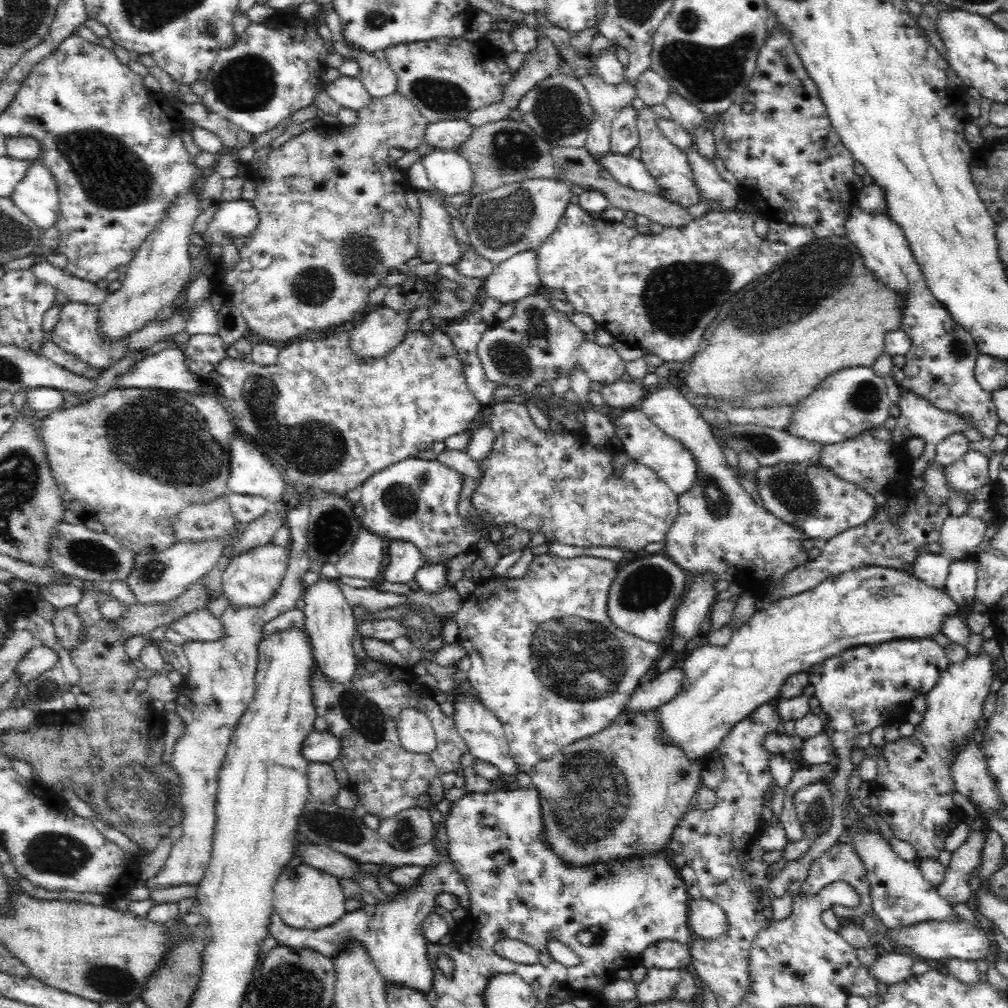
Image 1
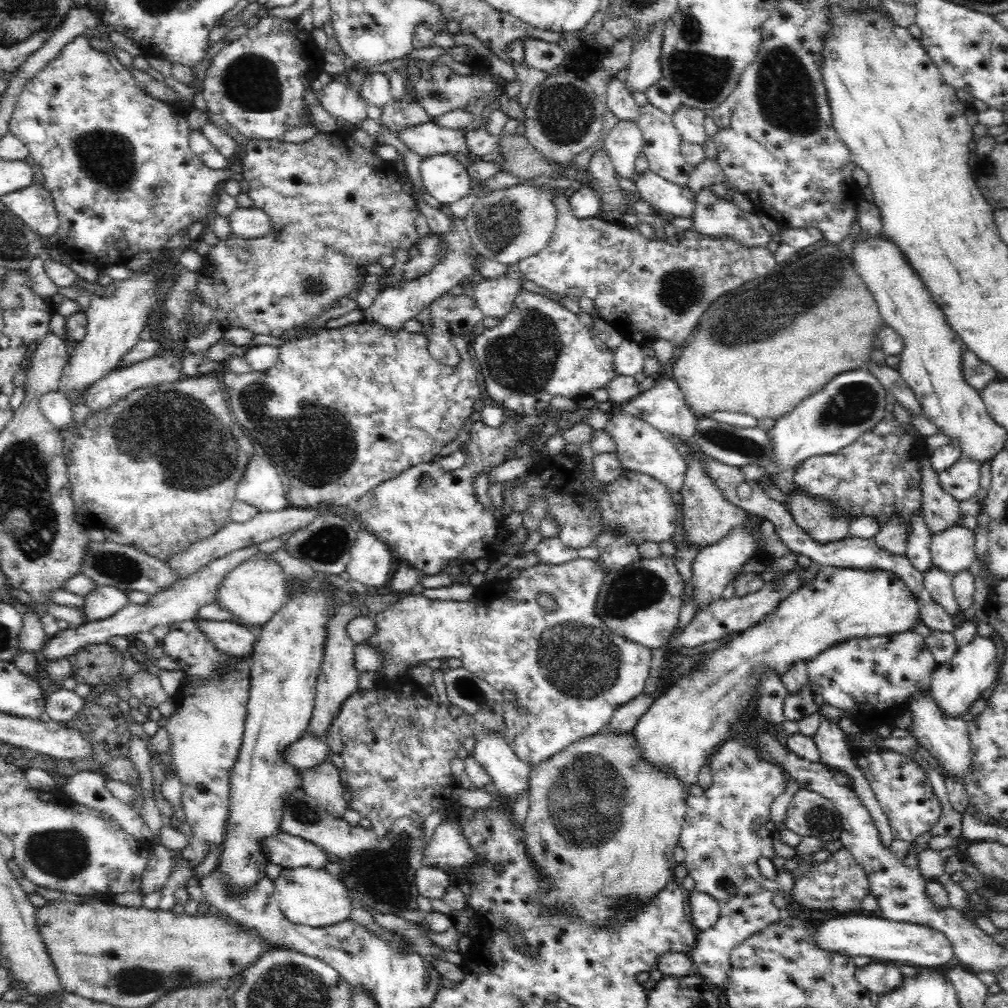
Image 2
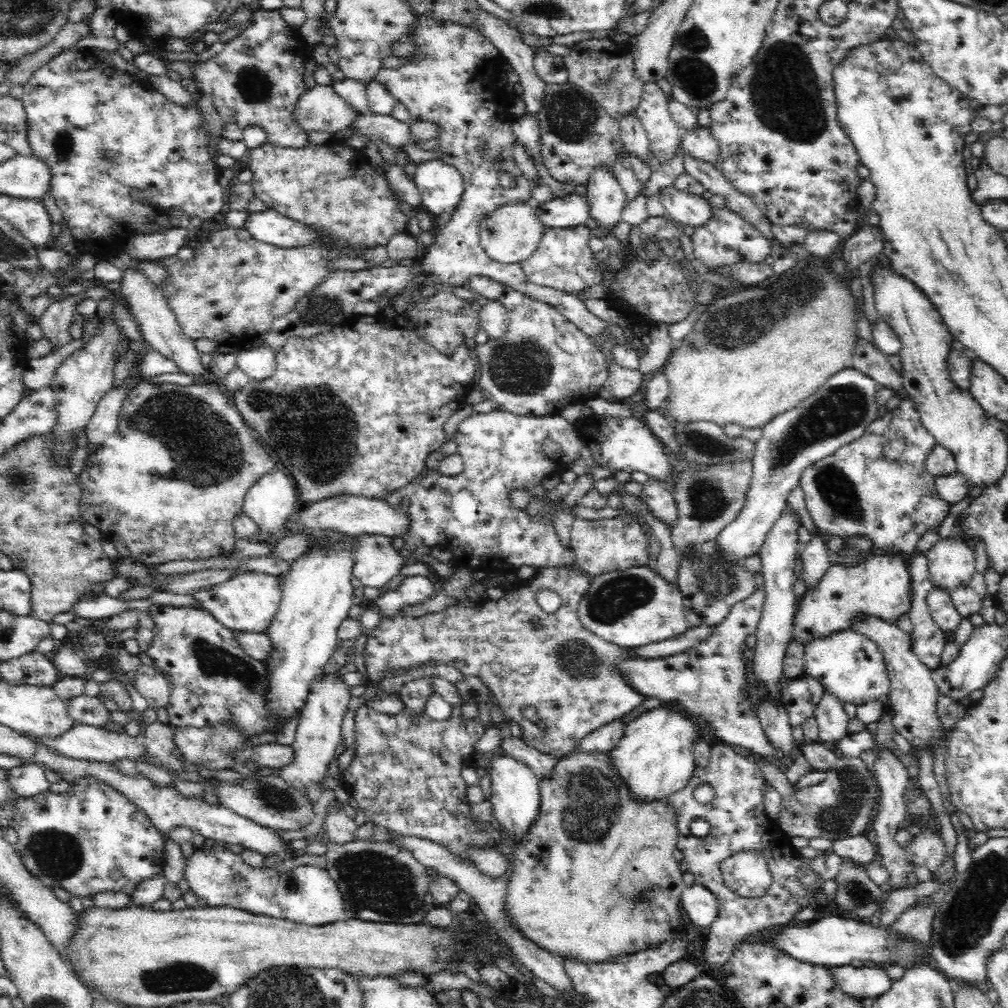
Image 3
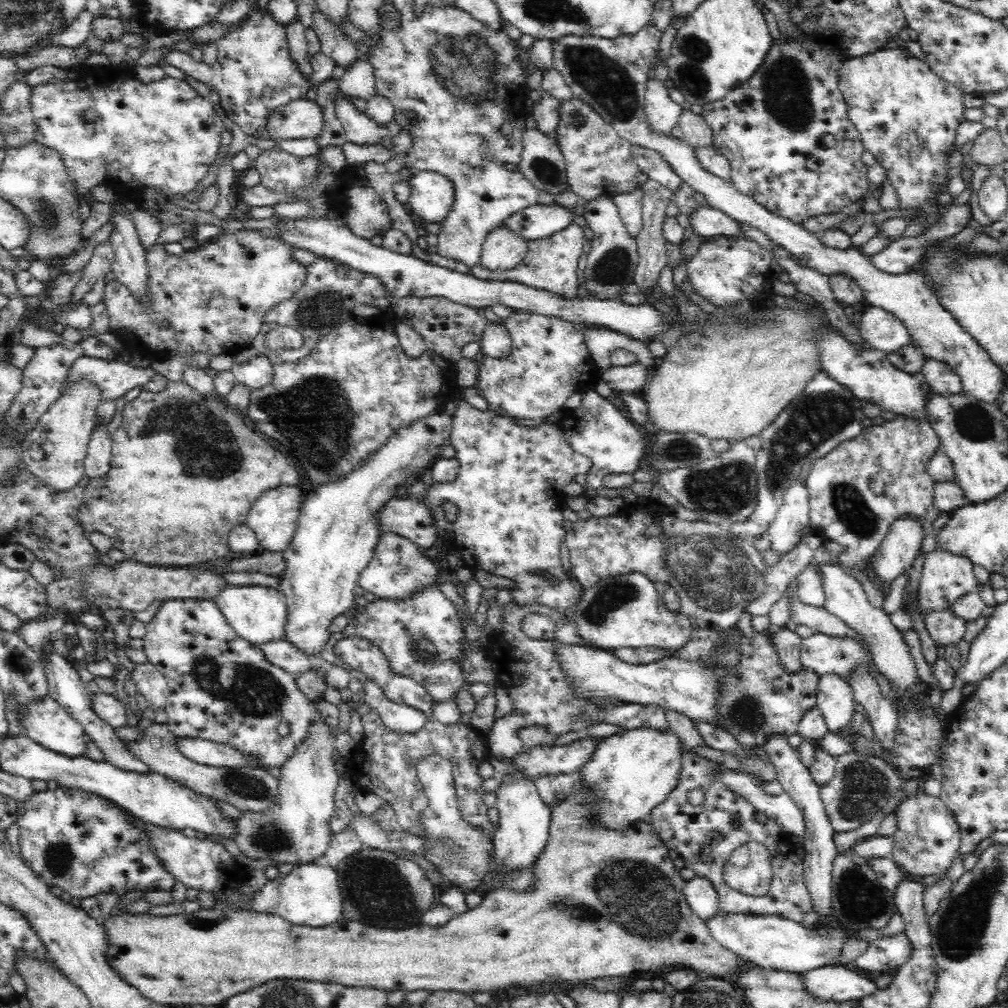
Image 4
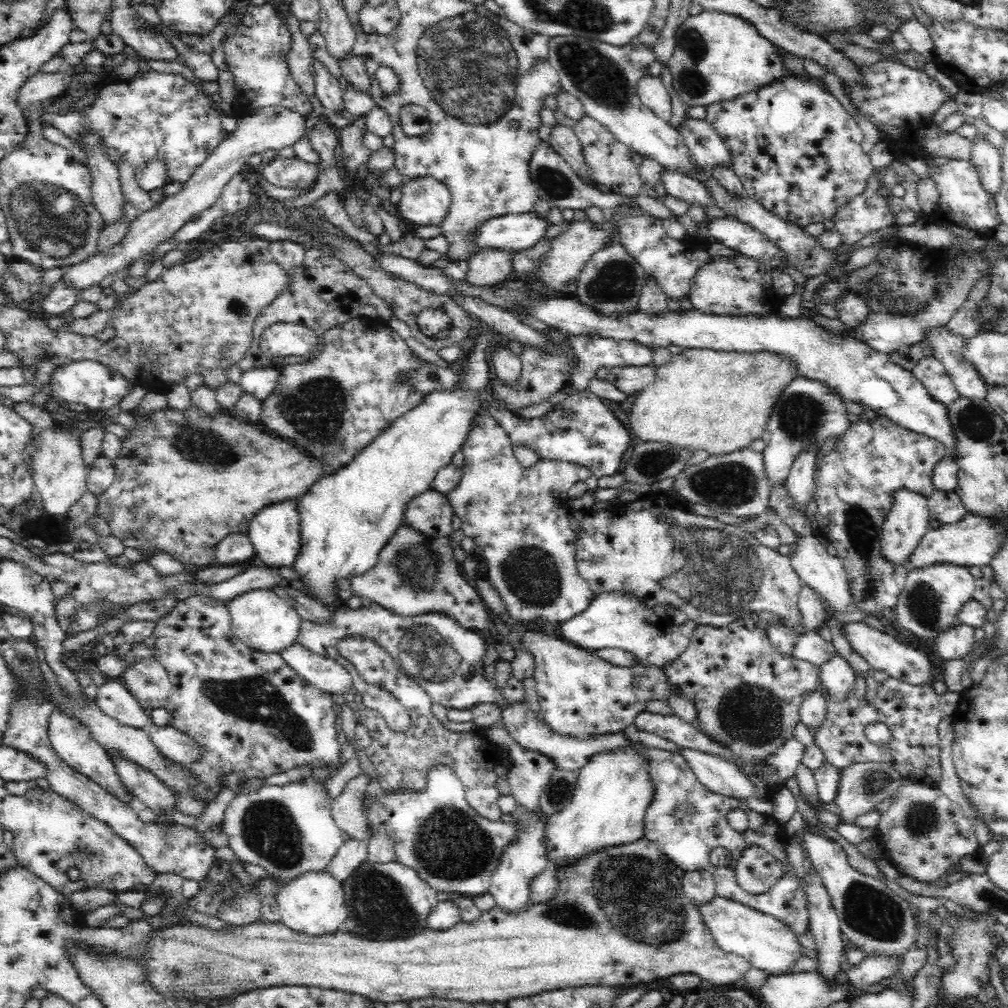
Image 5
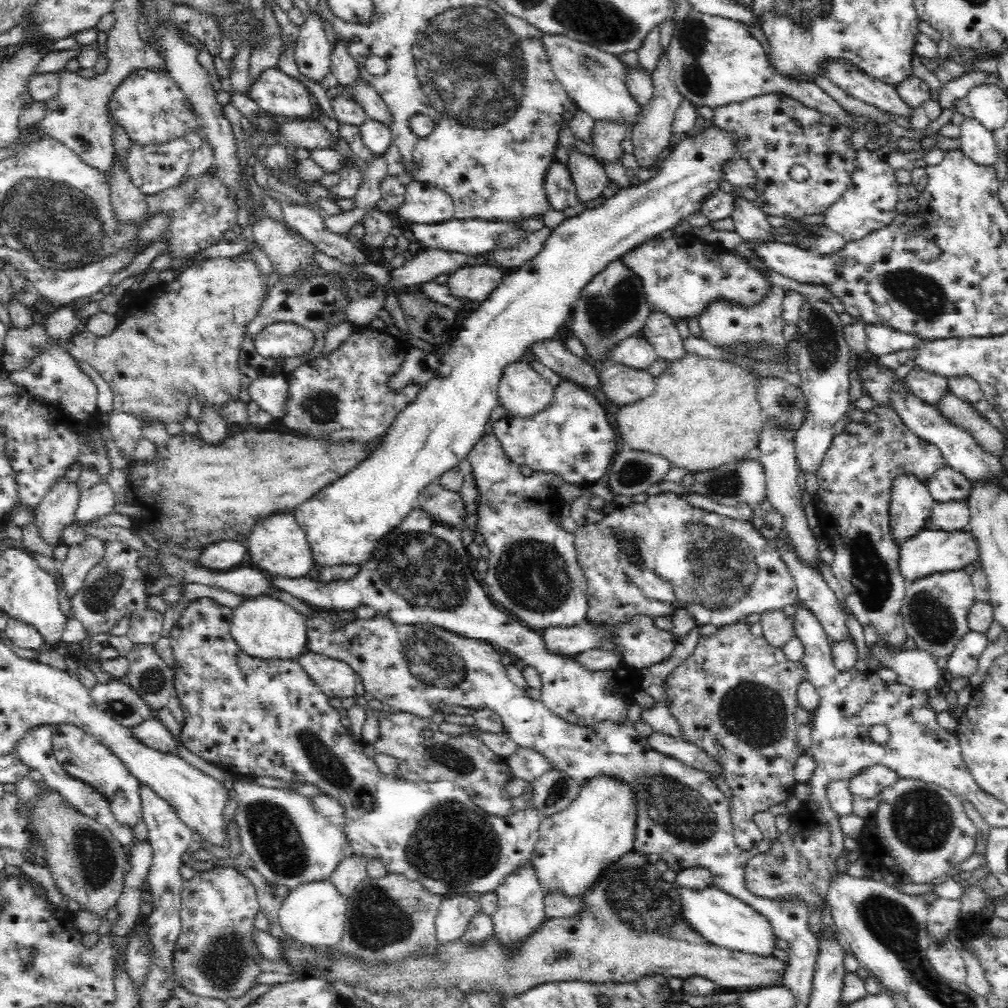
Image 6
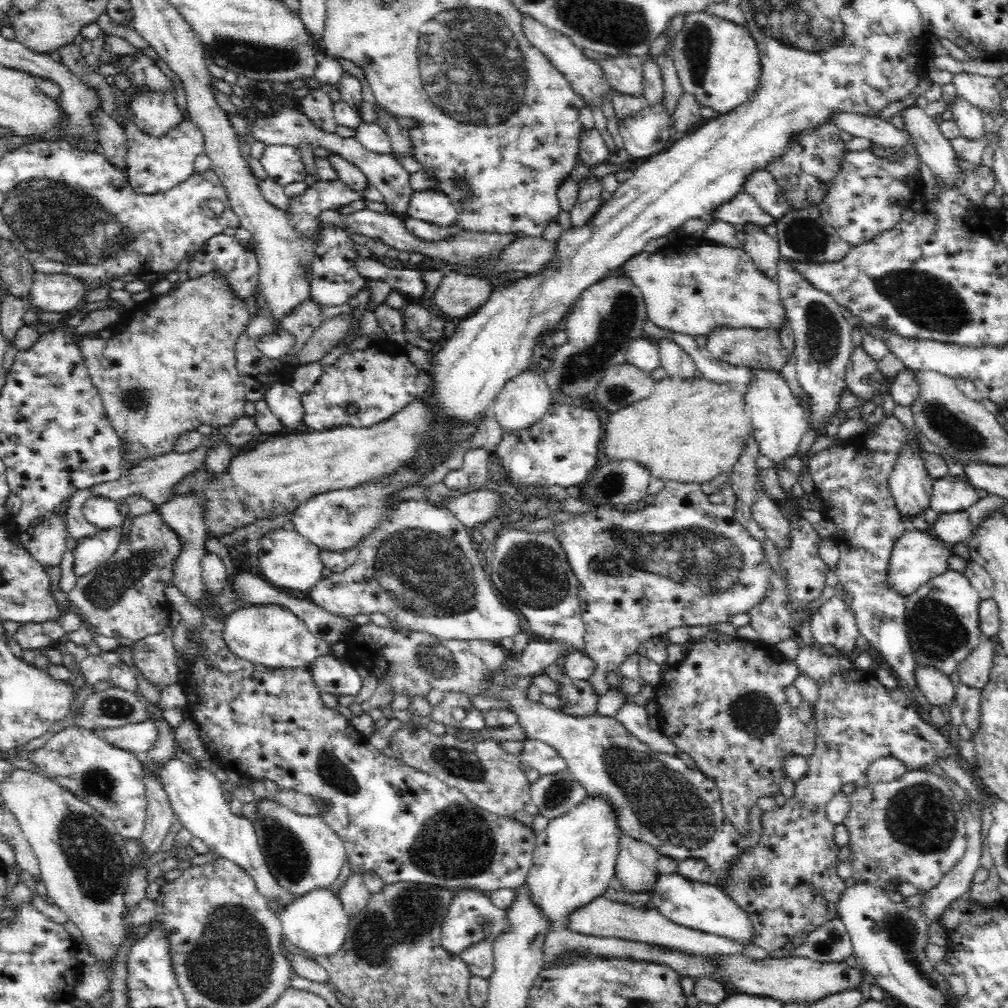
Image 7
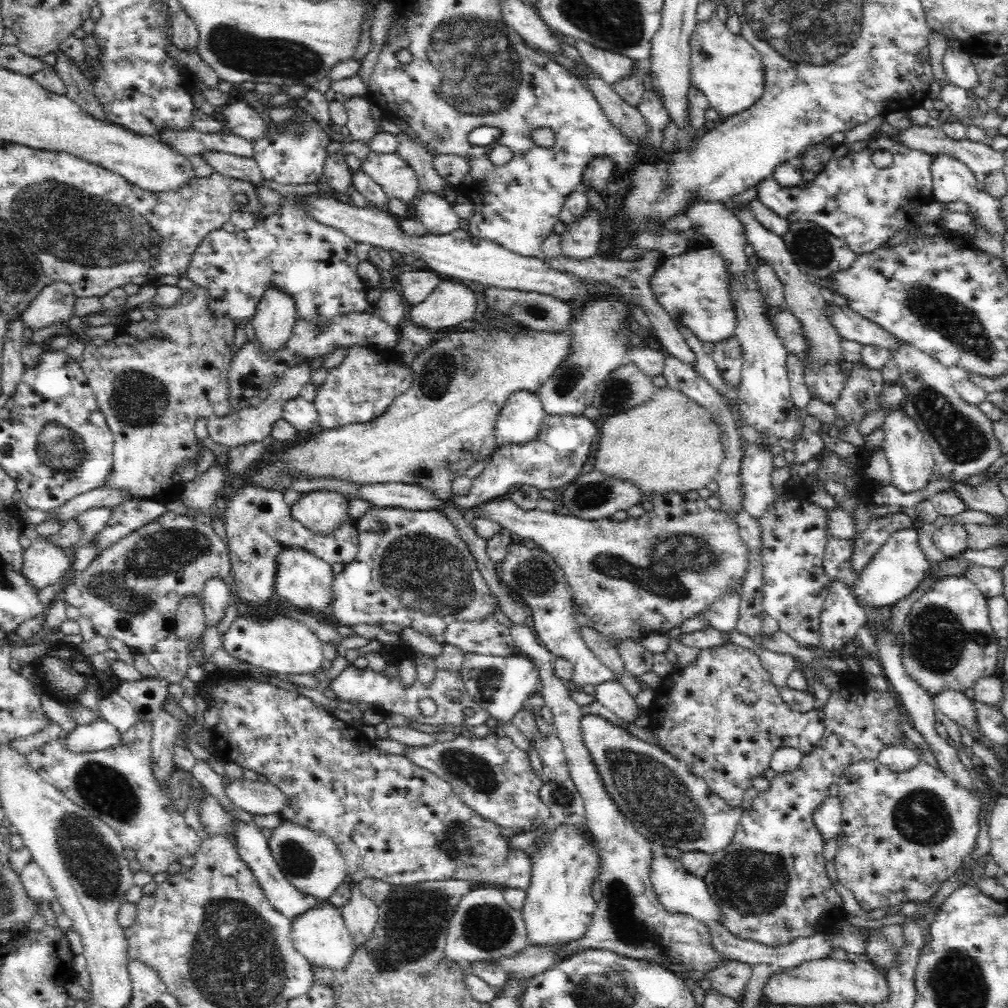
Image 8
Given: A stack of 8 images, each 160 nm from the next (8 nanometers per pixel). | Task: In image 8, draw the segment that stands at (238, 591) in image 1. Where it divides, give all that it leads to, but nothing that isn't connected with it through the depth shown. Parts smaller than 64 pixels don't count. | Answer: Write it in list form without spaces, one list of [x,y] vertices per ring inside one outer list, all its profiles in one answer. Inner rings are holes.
[[[275,615],[270,620],[261,620],[254,616],[238,616],[228,631],[221,636],[222,646],[230,656],[240,661],[251,662],[274,674],[312,674],[322,666],[323,642],[304,624]]]

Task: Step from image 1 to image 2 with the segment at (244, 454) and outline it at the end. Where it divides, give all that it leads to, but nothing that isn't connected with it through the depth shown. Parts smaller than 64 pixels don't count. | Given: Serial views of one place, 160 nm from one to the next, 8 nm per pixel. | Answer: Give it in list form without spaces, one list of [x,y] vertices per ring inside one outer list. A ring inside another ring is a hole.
[[[257,455],[250,460],[244,478],[238,482],[235,497],[264,514],[288,507],[286,489],[287,482],[281,472],[269,460]]]

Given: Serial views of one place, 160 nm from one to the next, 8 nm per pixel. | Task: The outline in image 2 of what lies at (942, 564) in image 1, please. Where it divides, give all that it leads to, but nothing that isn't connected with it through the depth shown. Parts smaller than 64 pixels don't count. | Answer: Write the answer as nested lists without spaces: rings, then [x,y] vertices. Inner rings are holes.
[[[934,564],[923,573],[924,585],[936,602],[936,605],[943,608],[946,615],[956,616],[959,612],[956,598],[953,596],[953,587],[951,586],[952,577],[938,571]]]

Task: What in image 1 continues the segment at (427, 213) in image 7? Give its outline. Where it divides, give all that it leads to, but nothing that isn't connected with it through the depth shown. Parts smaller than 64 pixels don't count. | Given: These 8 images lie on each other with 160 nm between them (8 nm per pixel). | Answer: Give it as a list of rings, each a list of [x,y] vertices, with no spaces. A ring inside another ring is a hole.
[[[432,151],[422,157],[430,184],[444,196],[460,196],[471,190],[473,172],[470,163],[458,152]]]

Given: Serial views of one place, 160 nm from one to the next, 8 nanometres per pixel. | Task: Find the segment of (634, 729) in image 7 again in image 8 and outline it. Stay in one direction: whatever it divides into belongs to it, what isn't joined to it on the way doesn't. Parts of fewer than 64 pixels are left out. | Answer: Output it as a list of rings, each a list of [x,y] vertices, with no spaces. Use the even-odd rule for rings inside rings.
[[[618,680],[593,685],[593,688],[596,691],[595,699],[612,711],[622,722],[626,722],[628,726],[633,725],[638,714],[649,712],[636,705],[636,700],[628,694]]]

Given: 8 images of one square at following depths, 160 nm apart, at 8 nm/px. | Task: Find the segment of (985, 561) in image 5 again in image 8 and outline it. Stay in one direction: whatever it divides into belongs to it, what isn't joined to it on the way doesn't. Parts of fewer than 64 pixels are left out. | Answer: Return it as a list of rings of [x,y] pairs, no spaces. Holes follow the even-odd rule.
[[[916,528],[894,531],[879,546],[878,552],[866,564],[866,568],[858,574],[851,590],[864,608],[877,609],[894,605],[919,586],[926,576],[928,564],[930,561],[920,548]]]

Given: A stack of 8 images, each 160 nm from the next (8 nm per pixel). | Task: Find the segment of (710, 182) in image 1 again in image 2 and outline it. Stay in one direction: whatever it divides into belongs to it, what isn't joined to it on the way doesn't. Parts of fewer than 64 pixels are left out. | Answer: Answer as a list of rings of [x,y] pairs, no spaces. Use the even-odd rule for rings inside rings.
[[[708,186],[701,188],[696,193],[696,203],[692,229],[700,236],[715,238],[716,240],[731,240],[740,244],[742,248],[766,248],[768,242],[775,239],[772,233],[764,229],[755,212],[746,212],[732,202],[716,196]]]

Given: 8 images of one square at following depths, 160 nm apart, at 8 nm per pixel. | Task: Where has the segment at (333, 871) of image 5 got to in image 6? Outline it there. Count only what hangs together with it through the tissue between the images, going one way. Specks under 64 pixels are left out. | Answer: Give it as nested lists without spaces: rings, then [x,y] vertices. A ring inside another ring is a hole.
[[[352,853],[352,856],[345,857],[344,860],[338,864],[338,868],[336,868],[332,876],[330,876],[329,881],[338,889],[338,892],[344,898],[348,899],[350,896],[354,896],[358,884],[360,884],[364,878],[367,878],[367,862],[368,858],[362,858]]]

